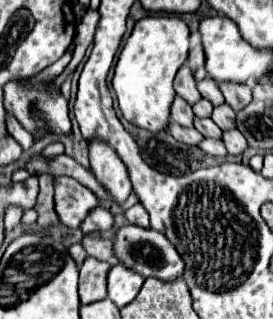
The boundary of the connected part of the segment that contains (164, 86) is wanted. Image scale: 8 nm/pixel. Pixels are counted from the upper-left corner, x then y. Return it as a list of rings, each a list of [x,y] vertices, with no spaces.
[[[145,16],[135,24],[119,54],[113,76],[113,90],[125,120],[151,132],[167,128],[169,108],[175,98],[173,78],[187,60],[187,52],[189,28],[179,16]]]

